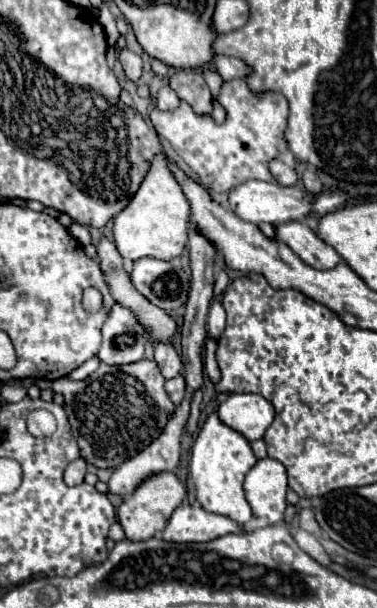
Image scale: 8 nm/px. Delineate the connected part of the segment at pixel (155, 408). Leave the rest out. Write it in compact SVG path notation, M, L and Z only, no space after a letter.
M143 359L129 365L105 365L101 363L95 373L85 381L61 379L21 379L21 385L29 389L37 385L41 391L51 389L65 397L65 413L71 423L73 437L81 449L81 457L95 467L119 467L129 457L135 457L143 447L159 437L167 425L175 405L163 389L163 375L155 361Z

